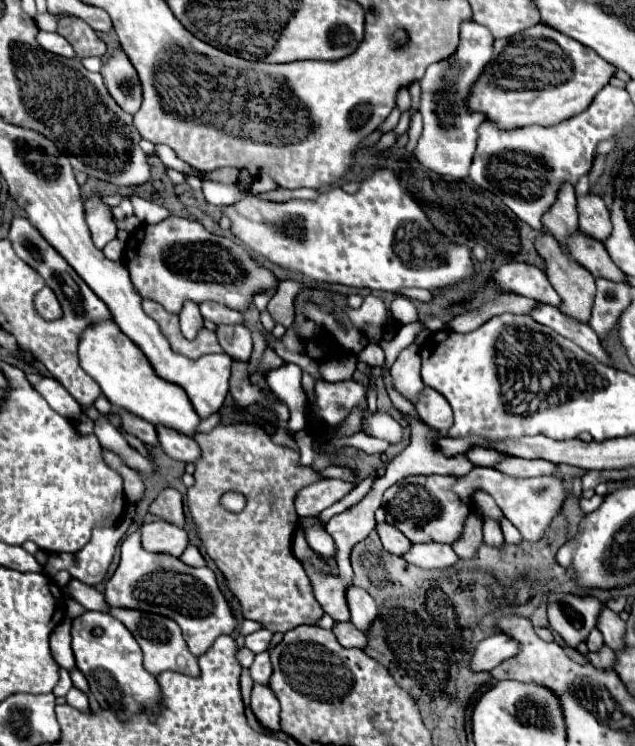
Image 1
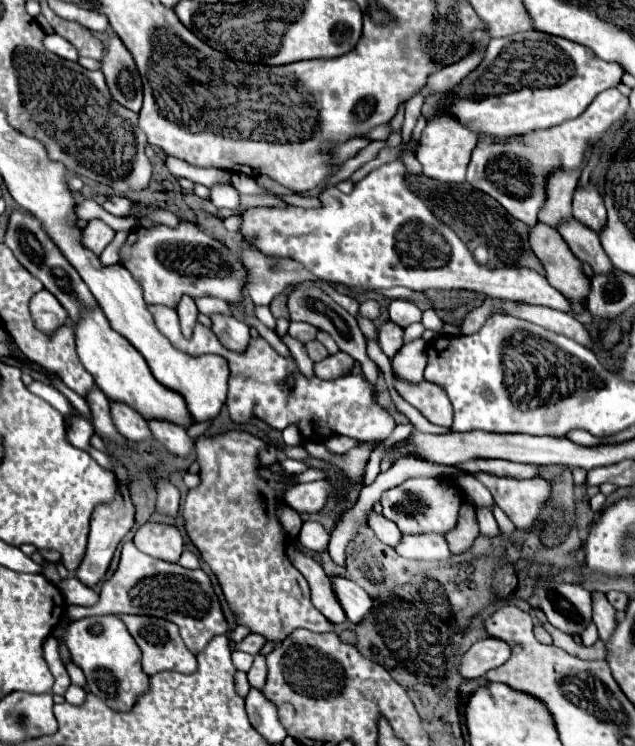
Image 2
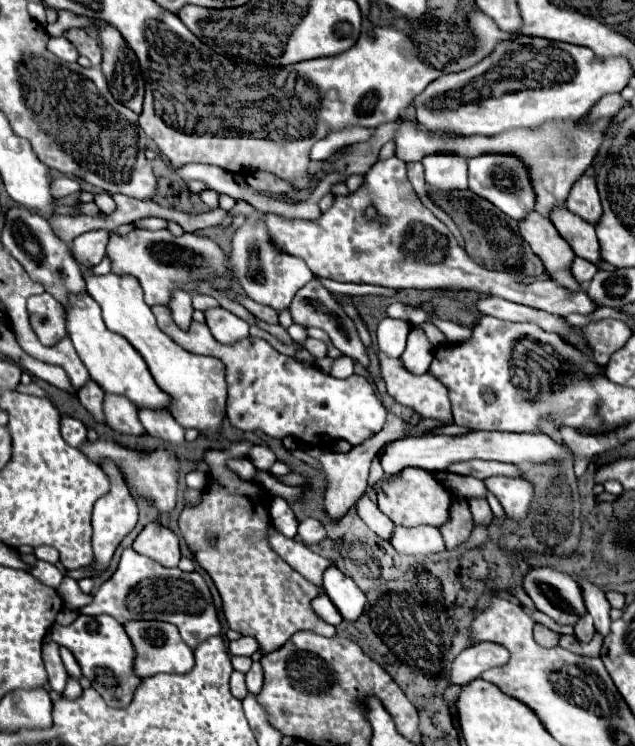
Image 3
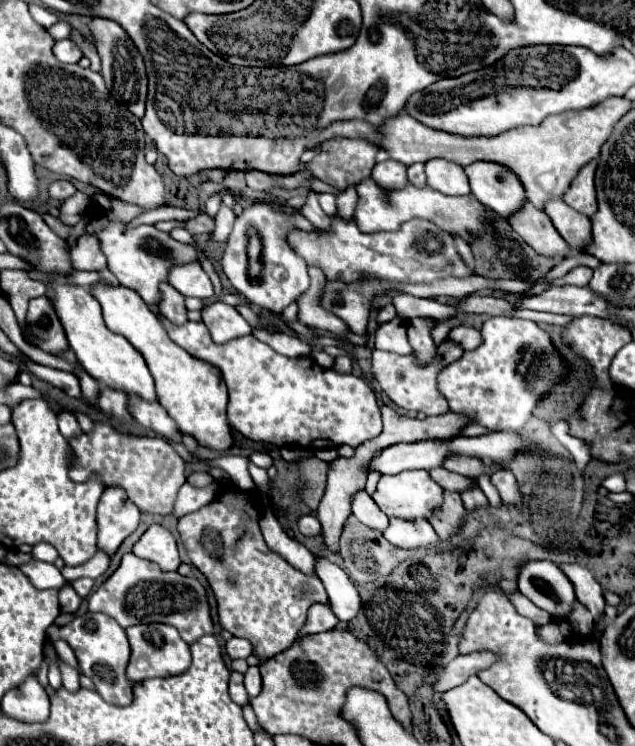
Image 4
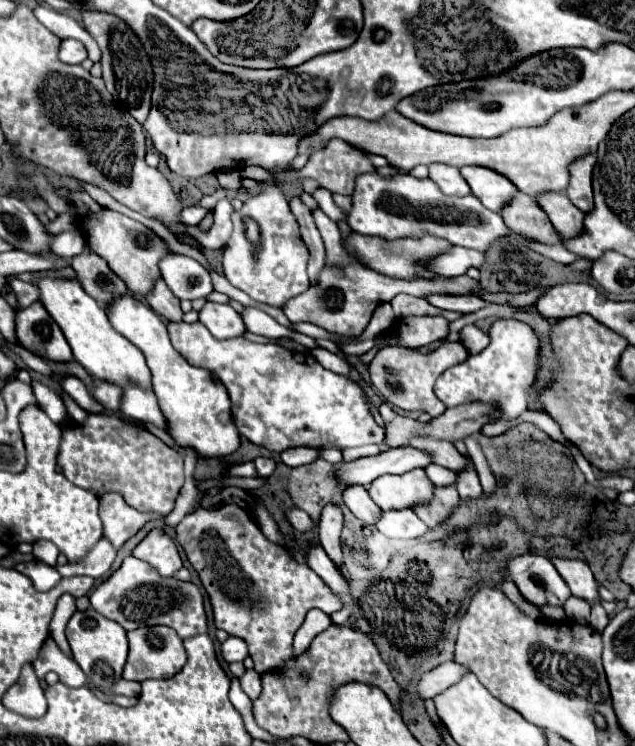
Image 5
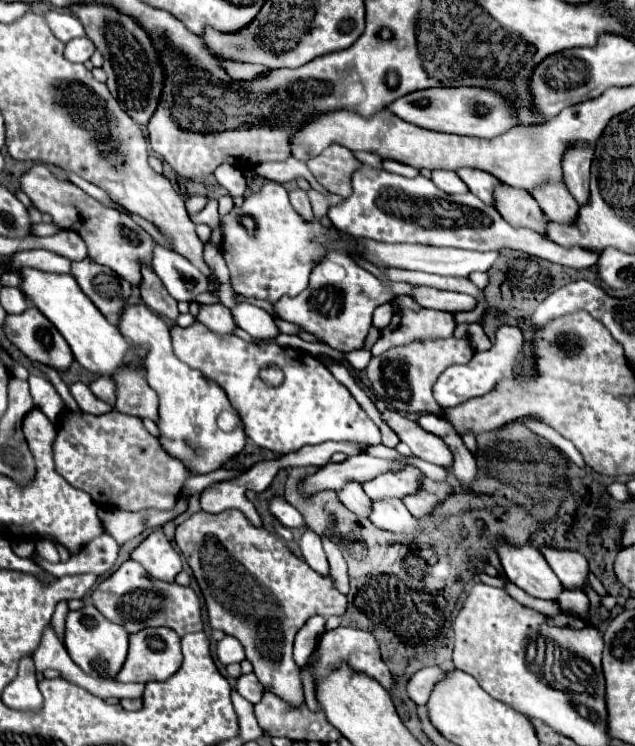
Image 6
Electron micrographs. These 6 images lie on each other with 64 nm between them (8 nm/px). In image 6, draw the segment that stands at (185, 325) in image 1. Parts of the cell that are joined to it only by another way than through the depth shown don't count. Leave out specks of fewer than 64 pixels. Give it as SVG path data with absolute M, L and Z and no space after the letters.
M140 262L140 270L142 270L142 282L140 282L142 300L150 310L174 322L178 318L178 308L176 308L178 302L168 294L162 280L154 274L154 270L146 262Z

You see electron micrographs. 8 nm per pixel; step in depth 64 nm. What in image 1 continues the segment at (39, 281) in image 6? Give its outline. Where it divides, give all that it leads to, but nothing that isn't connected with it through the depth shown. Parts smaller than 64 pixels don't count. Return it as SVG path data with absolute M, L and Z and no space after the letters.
M100 320L84 330L78 346L78 356L84 372L98 382L102 394L116 408L134 412L152 424L158 422L176 428L188 436L194 434L200 418L194 412L188 396L182 392L180 386L168 384L166 380L158 378L142 350L128 336L124 336L112 320Z

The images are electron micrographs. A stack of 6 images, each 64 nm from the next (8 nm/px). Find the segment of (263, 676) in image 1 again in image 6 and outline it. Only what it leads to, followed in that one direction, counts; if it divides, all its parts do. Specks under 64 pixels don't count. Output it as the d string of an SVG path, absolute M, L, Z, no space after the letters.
M250 672L250 674L244 674L238 678L238 684L236 684L236 690L240 696L244 696L248 702L256 704L262 700L262 694L264 694L264 688L262 684L256 680L256 676Z

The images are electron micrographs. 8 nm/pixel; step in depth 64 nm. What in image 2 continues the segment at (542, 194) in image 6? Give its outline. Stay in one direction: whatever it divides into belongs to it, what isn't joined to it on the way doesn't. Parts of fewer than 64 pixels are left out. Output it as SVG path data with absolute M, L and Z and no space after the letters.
M568 218L560 220L558 232L568 242L574 256L578 256L578 260L582 262L588 262L594 268L594 274L604 274L612 270L612 262L602 250L598 234L592 232L588 226L578 222L576 218Z

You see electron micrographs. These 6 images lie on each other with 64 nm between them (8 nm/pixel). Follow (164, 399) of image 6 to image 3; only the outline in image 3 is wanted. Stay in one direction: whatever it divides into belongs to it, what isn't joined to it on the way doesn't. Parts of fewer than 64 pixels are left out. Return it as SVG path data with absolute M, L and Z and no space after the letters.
M82 268L88 294L100 304L102 318L108 330L124 336L146 360L156 384L170 396L170 414L182 428L196 428L204 436L218 434L222 420L226 418L227 383L224 366L210 356L196 356L174 344L156 324L156 318L148 304L144 304L140 284L132 276L94 276L90 268Z

